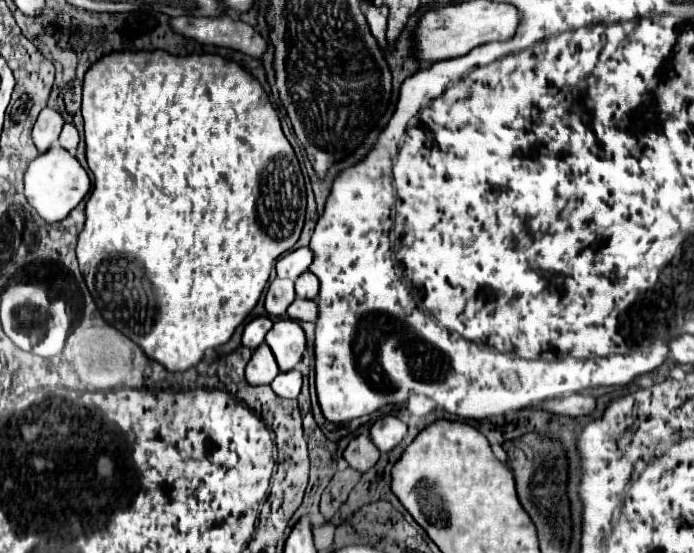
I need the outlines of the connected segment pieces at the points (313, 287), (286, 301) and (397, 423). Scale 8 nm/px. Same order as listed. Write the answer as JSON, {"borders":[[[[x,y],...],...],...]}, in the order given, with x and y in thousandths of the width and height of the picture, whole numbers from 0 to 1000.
{"borders":[[[[438,492],[429,506],[427,506],[427,535],[432,539],[444,539],[452,542],[458,535],[458,503],[450,492]]],[[[398,503],[383,528],[383,561],[389,571],[409,571],[424,542],[424,510]]],[[[553,752],[533,774],[533,796],[548,817],[562,817],[571,810],[585,785],[585,767],[571,752]]]]}

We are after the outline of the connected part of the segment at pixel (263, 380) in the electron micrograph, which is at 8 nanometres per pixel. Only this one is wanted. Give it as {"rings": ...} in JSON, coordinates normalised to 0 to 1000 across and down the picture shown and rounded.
{"rings":[[[378,622],[366,633],[357,662],[354,662],[354,687],[366,698],[372,694],[389,694],[401,680],[401,658],[395,651],[395,640],[386,622]]]}

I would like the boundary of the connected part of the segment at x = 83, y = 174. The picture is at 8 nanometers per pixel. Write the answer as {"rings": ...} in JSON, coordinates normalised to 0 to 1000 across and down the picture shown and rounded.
{"rings":[[[78,260],[69,275],[52,282],[35,311],[35,354],[40,369],[55,383],[55,391],[69,405],[92,398],[118,365],[127,344],[130,344],[127,311],[101,275],[92,275],[86,260]]]}

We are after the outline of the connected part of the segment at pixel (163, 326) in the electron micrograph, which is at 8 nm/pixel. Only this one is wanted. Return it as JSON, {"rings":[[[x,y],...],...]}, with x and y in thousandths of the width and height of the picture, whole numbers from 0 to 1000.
{"rings":[[[173,94],[173,101],[150,101],[144,116],[135,116],[121,141],[118,166],[118,210],[124,246],[124,289],[135,315],[135,340],[124,365],[124,405],[112,427],[110,463],[124,517],[147,568],[147,575],[170,600],[184,608],[205,637],[233,658],[242,673],[268,673],[282,662],[300,629],[326,622],[337,597],[354,579],[369,553],[378,524],[386,514],[392,477],[409,456],[421,452],[432,430],[438,409],[441,347],[438,318],[421,264],[415,260],[398,199],[392,195],[378,156],[343,116],[317,101],[248,101],[242,94]]]}

